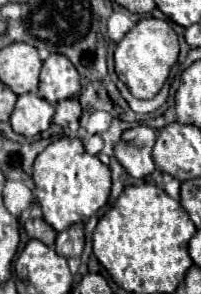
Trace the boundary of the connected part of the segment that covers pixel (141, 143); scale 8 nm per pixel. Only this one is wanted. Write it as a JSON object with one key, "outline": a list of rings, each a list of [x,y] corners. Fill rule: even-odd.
{"outline":[[[136,125],[122,133],[122,139],[114,147],[114,155],[118,163],[132,175],[132,177],[146,177],[150,175],[156,165],[152,161],[152,147],[156,141],[156,131],[146,125]]]}

